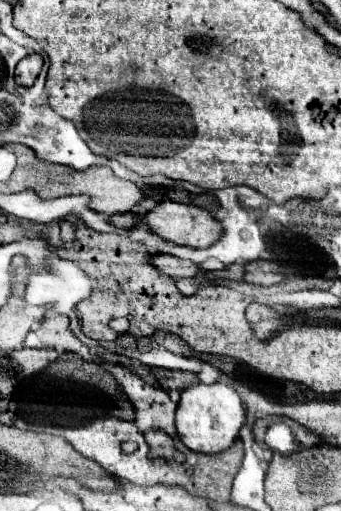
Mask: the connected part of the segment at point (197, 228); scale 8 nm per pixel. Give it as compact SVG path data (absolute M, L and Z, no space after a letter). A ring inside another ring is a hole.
M162 201L144 221L156 235L176 245L210 247L222 235L220 221L206 209L176 201Z

